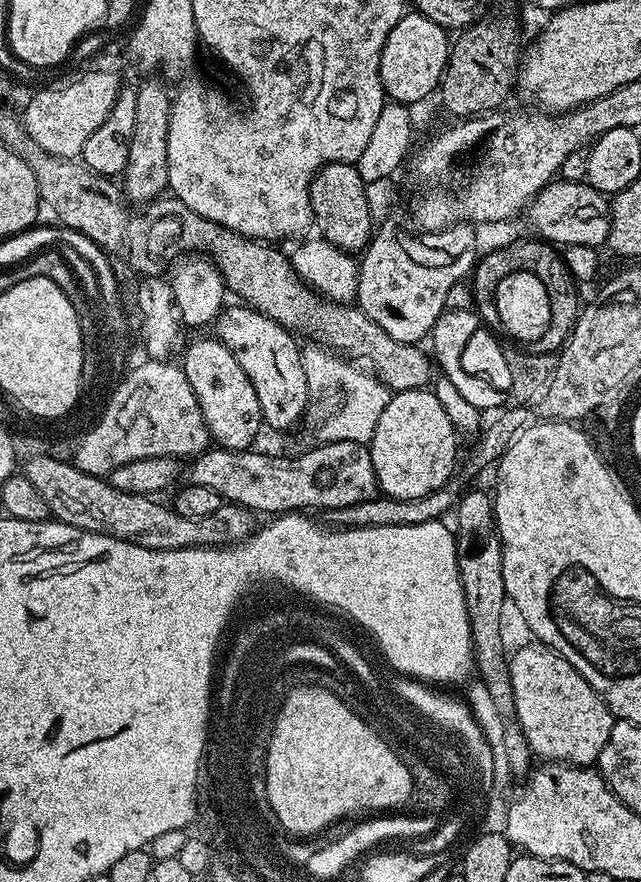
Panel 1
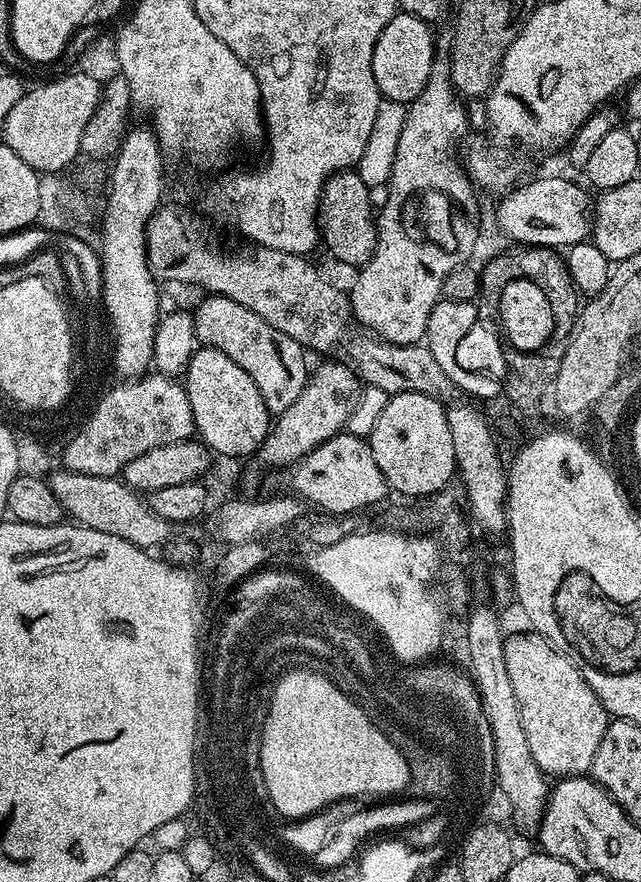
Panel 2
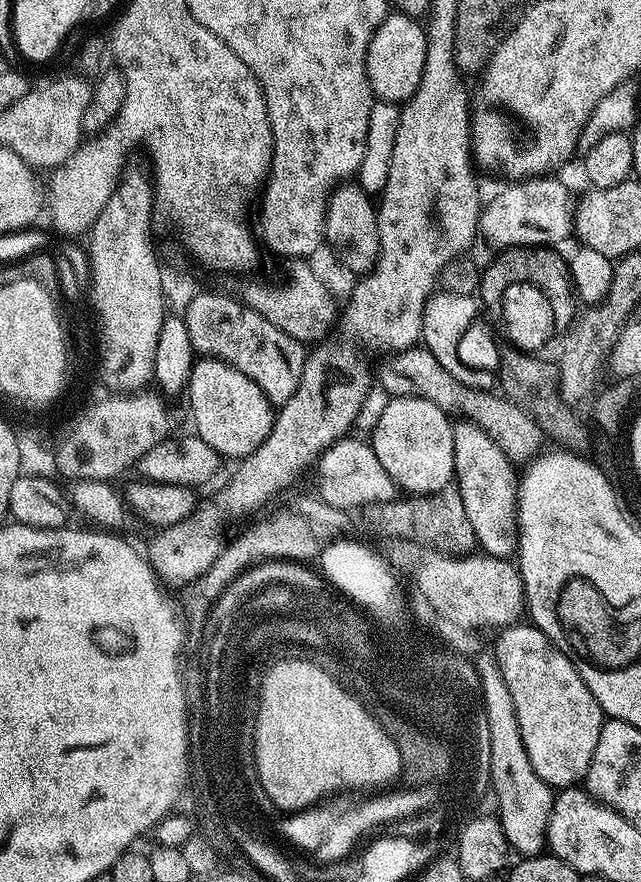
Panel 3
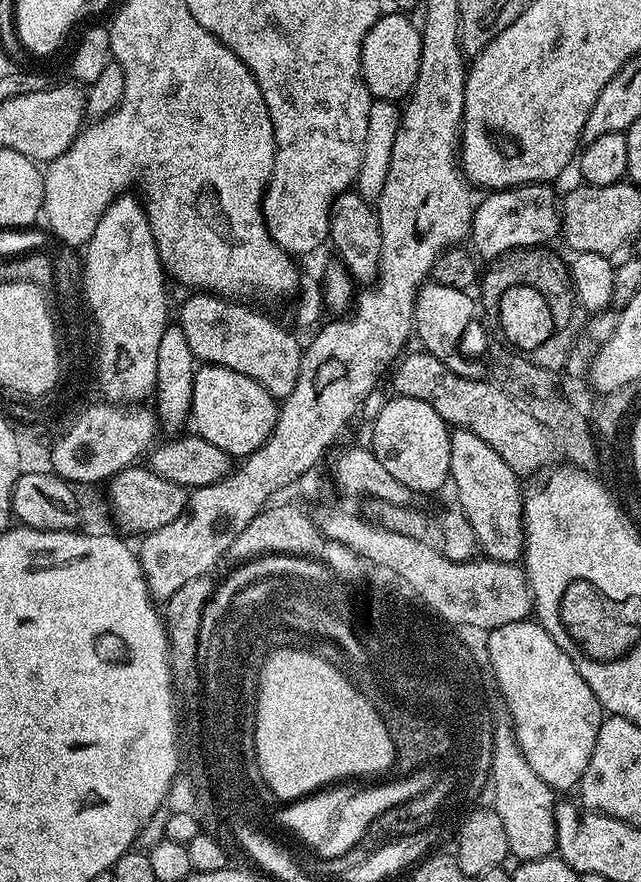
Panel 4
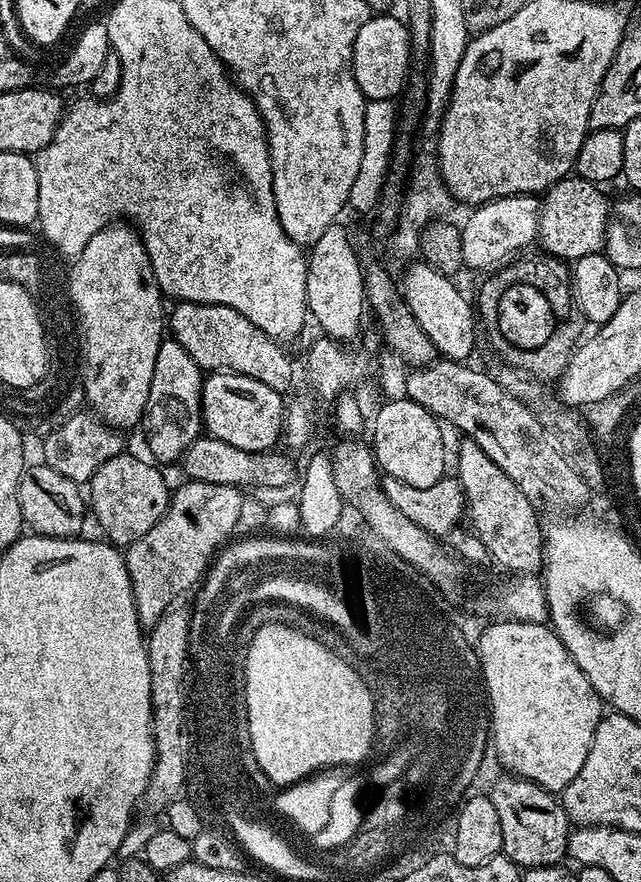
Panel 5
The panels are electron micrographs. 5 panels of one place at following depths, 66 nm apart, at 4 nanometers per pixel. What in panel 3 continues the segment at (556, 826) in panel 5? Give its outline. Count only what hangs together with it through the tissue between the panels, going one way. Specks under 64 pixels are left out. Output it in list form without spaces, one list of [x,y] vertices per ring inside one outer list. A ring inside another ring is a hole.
[[[477,651],[475,665],[490,730],[490,786],[498,796],[498,819],[513,851],[518,850],[518,854],[525,857],[539,855],[546,846],[549,814],[555,800],[553,789],[538,777],[526,754],[518,714],[514,710],[514,698],[510,698],[510,686],[506,686],[506,678],[502,678],[495,655],[491,651]]]

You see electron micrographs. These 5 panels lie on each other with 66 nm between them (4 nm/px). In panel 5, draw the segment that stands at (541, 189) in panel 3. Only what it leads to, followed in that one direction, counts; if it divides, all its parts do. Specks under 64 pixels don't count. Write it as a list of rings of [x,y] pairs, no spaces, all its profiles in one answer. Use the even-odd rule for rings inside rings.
[[[535,195],[498,198],[477,204],[469,212],[472,213],[469,214],[468,221],[462,224],[462,258],[464,268],[468,270],[491,269],[507,261],[513,254],[524,250],[519,248],[526,247],[531,240],[533,243],[540,231],[540,200]]]

